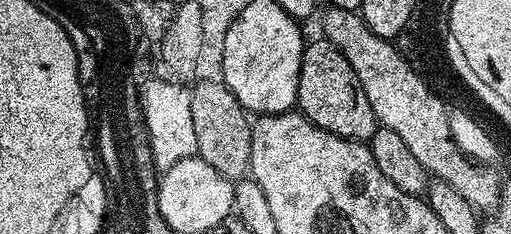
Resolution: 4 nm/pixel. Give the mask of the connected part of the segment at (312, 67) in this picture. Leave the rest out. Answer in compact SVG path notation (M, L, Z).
M318 37L314 43L306 42L299 69L297 107L316 127L344 139L367 141L379 126L371 101L367 101L367 93L363 93L359 77L355 77L355 69L347 65L347 57L324 37Z

